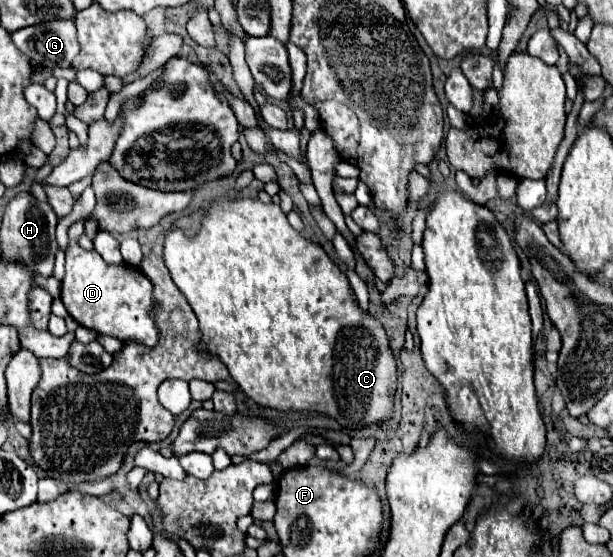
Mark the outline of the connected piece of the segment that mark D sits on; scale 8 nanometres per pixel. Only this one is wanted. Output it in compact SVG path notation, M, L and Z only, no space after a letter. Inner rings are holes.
M84 220L74 222L68 228L66 248L66 274L62 278L62 302L68 314L80 324L98 334L114 336L122 342L138 342L146 348L158 344L158 326L152 318L154 310L154 286L152 282L130 264L106 264L98 252L86 252L78 246L78 238L84 232Z

